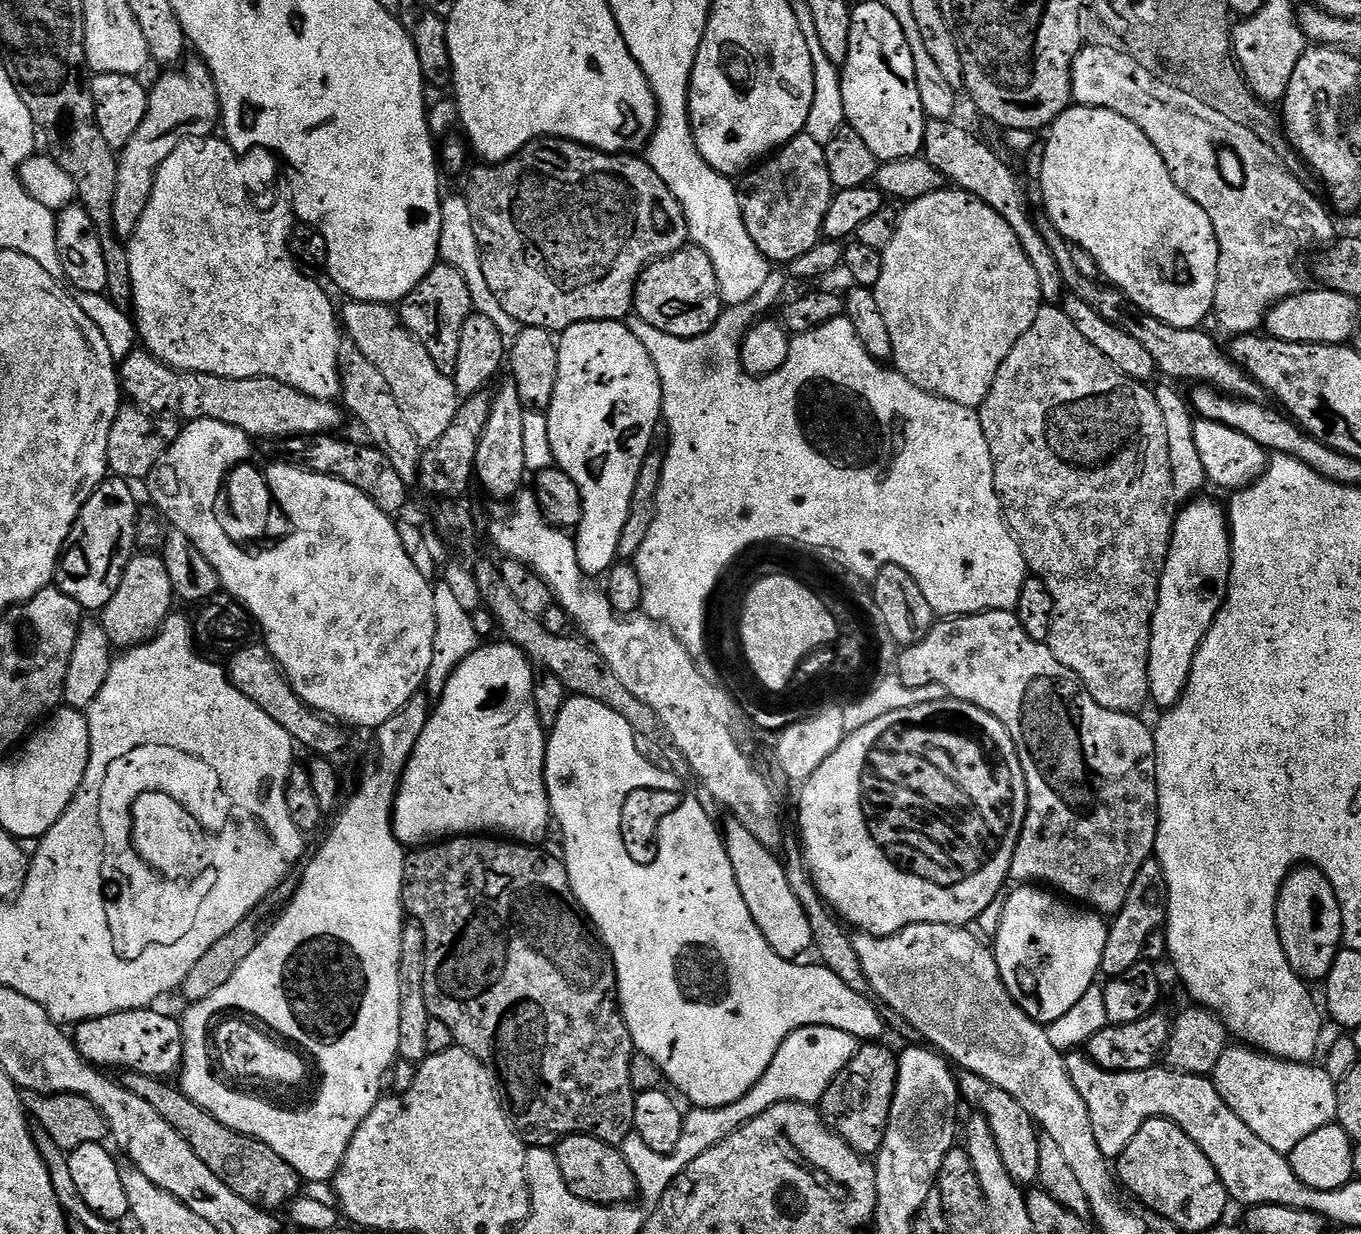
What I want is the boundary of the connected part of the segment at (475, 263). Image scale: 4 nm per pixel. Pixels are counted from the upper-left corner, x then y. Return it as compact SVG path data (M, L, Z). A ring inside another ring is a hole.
M445 195L441 199L440 205L442 206L440 260L454 266L454 270L458 270L458 274L462 274L462 278L466 278L466 284L470 286L472 307L479 315L490 318L490 322L494 322L494 326L498 326L498 330L506 338L519 336L522 325L514 318L510 318L510 314L506 314L506 310L502 310L502 306L498 306L498 298L494 298L494 290L490 290L489 284L486 283L486 274L482 274L480 247L478 238L474 235L474 218L470 218L467 195Z

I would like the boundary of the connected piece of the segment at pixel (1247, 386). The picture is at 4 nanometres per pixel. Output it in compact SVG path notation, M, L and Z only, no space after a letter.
M1041 219L1038 227L1046 246L1050 246L1054 259L1058 261L1058 270L1062 270L1065 289L1082 302L1087 302L1098 314L1102 314L1102 318L1106 318L1106 322L1126 330L1126 334L1130 334L1130 338L1138 338L1138 342L1142 342L1145 350L1150 350L1150 358L1154 358L1157 369L1163 375L1165 372L1169 376L1165 376L1169 381L1185 380L1188 386L1207 386L1216 389L1217 392L1224 392L1228 396L1238 396L1241 400L1263 401L1265 399L1265 388L1247 370L1235 364L1222 344L1220 348L1219 342L1210 333L1204 332L1205 330L1200 328L1175 328L1154 318L1148 312L1140 311L1130 303L1128 297L1119 288L1101 282L1095 275L1093 275L1094 277L1087 276L1080 269L1073 245L1068 243L1051 220Z

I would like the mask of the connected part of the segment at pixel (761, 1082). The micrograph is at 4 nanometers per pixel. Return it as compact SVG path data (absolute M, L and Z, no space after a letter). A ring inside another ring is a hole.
M827 1024L818 1026L806 1026L802 1030L794 1030L782 1046L778 1046L778 1054L774 1054L774 1062L770 1062L770 1070L758 1078L758 1082L736 1104L722 1106L721 1108L693 1107L684 1117L684 1129L682 1130L682 1142L670 1155L654 1154L646 1142L635 1134L624 1139L622 1151L630 1170L636 1179L636 1187L641 1197L658 1202L663 1198L664 1191L678 1179L685 1170L706 1150L718 1146L730 1134L734 1134L742 1126L746 1126L758 1114L773 1108L775 1104L810 1104L819 1105L822 1094L830 1086L842 1069L854 1058L858 1042L850 1034L842 1030L834 1030Z

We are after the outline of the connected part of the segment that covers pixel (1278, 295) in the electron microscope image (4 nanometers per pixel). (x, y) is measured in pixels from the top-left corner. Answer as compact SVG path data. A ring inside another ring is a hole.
M1091 44L1081 48L1074 58L1073 101L1081 108L1105 108L1130 118L1154 142L1178 190L1194 198L1214 222L1220 251L1214 320L1231 334L1259 333L1272 307L1305 287L1300 273L1304 251L1315 244L1331 245L1337 239L1333 213L1320 205L1319 195L1306 190L1294 174L1273 159L1265 151L1264 142L1252 136L1250 130L1230 122L1230 118L1222 118L1206 102L1198 102L1198 98L1190 98L1190 94L1182 94L1182 90L1162 82L1119 47ZM1208 136L1218 136L1223 144L1235 142L1238 146L1240 156L1230 159L1239 167L1232 192L1210 192L1196 180L1200 170L1208 168L1208 156L1204 162L1198 160L1198 152L1206 152Z

